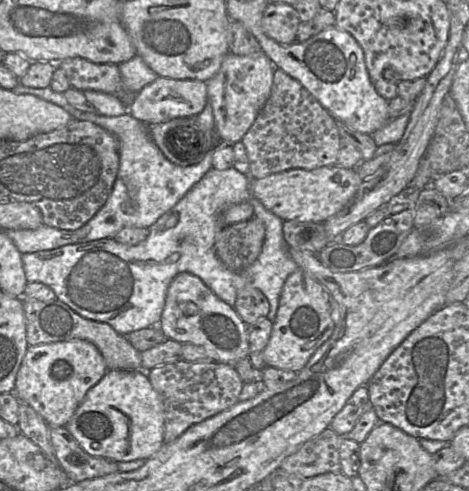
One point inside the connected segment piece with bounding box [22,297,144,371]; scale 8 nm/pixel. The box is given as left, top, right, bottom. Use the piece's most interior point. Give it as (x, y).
(47, 322)

